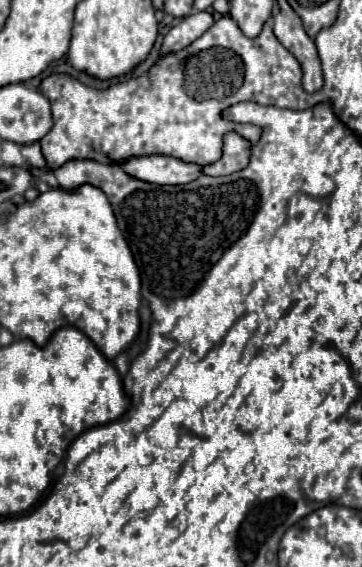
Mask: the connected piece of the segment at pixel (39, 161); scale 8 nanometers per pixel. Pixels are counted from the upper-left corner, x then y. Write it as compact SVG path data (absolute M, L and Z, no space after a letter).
M31 143L31 145L21 145L21 155L31 167L45 167L45 157L41 155L41 145Z

